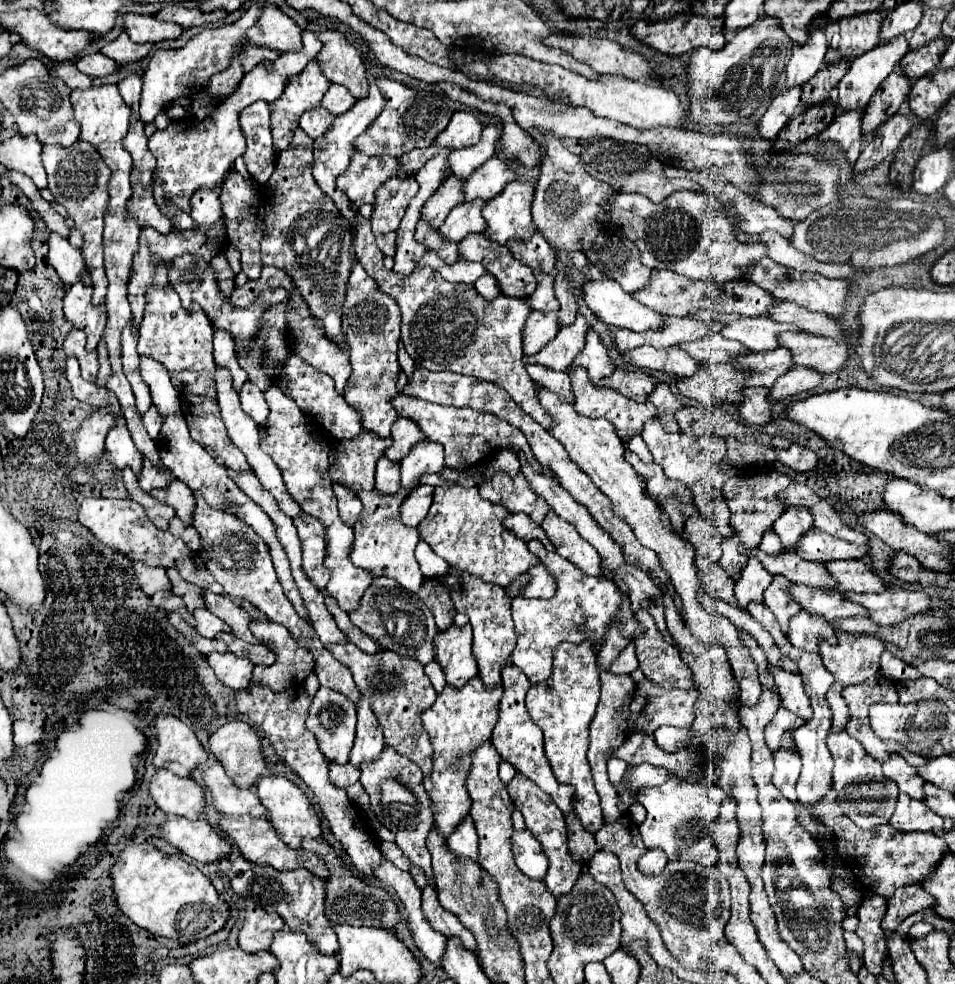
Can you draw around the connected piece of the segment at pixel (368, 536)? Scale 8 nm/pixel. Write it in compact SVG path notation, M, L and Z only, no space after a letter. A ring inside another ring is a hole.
M371 490L371 492L359 492L357 494L359 500L363 502L363 512L359 516L359 524L353 526L355 550L351 554L351 562L363 570L373 572L375 576L393 578L403 588L417 592L421 588L421 582L423 582L423 574L421 574L419 564L413 556L415 546L419 542L419 532L417 532L417 528L405 526L401 522L401 516L399 516L399 506L405 500L407 492L409 490L401 490L397 494L387 496L387 494ZM395 548L397 548L397 552L391 552Z

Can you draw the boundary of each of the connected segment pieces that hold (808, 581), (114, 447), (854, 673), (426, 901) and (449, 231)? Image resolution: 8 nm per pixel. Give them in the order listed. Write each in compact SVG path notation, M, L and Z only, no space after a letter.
M739 544L739 550L745 556L757 558L767 572L773 576L783 576L791 584L805 584L805 586L815 586L815 588L831 588L831 576L823 568L823 564L817 562L807 562L795 552L779 552L779 554L767 554L759 548L743 548Z
M119 424L119 426L111 428L111 432L105 438L105 448L107 448L107 452L109 452L107 456L109 456L109 460L115 468L123 470L125 466L131 466L131 470L135 474L141 472L143 456L135 448L125 424Z
M835 632L839 644L837 646L829 646L827 642L821 642L819 654L823 658L825 668L833 674L835 682L831 684L829 692L827 692L827 702L829 708L833 712L833 726L831 732L841 732L849 720L849 708L841 696L841 690L849 684L861 684L867 678L873 678L879 674L879 658L885 650L885 644L877 638L877 636L863 636L863 634L849 634L849 632Z
M427 884L423 888L423 912L429 920L429 924L433 926L433 930L441 932L443 936L459 936L463 940L463 946L467 950L473 950L477 954L477 946L475 946L475 938L471 936L471 932L467 928L463 928L463 924L459 922L459 918L455 914L449 914L437 900L437 890L435 886Z
M473 200L473 202L465 202L459 204L457 208L451 210L451 214L447 216L445 224L439 228L439 234L443 240L449 242L461 242L467 234L479 234L485 230L485 220L481 216L481 208L487 202L483 200Z

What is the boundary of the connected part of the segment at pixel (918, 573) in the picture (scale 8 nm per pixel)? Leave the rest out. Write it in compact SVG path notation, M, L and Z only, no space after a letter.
M897 552L893 558L889 558L887 572L911 584L915 582L921 586L933 586L933 570L925 570L923 566L919 566L919 562L913 556L905 552Z

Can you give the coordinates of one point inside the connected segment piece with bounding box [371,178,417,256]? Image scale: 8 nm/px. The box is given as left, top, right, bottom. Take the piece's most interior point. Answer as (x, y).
(391, 199)

